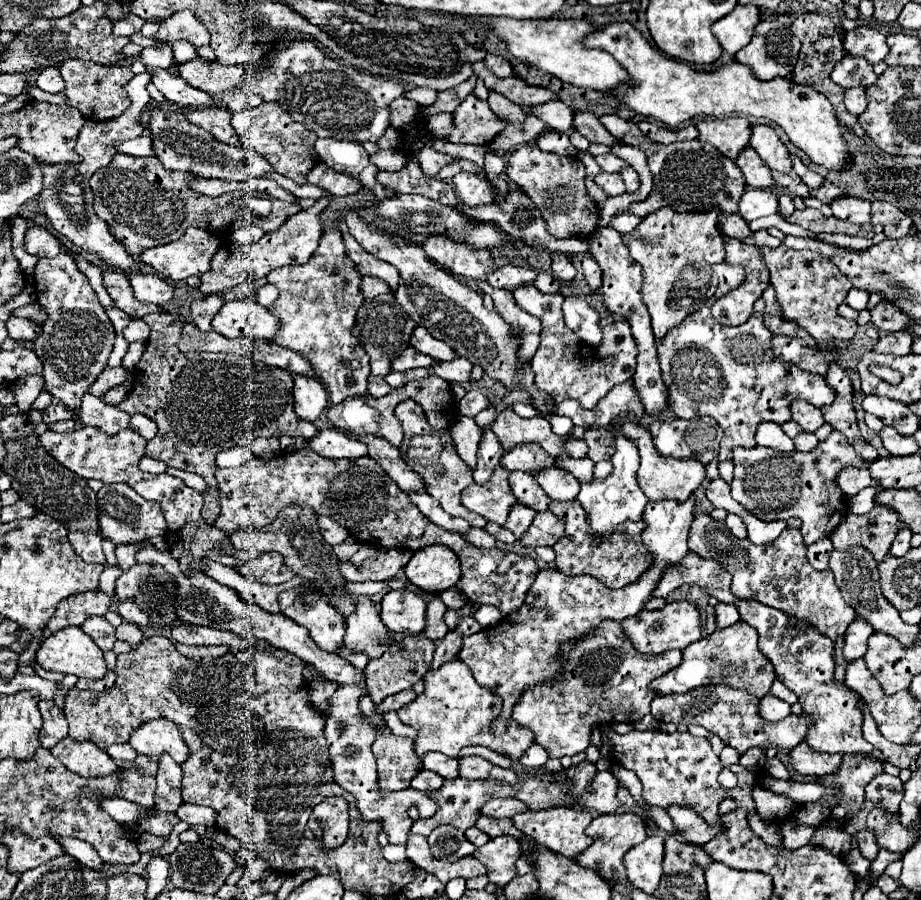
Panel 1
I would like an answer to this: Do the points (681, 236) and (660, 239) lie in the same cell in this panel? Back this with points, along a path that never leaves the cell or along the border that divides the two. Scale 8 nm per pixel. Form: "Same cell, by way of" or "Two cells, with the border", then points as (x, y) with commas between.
Same cell, by way of (670, 239)

